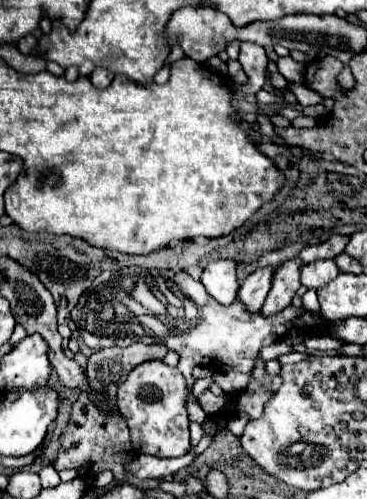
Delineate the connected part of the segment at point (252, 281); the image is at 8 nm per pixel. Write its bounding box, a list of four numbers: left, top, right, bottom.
[237,267,273,313]

